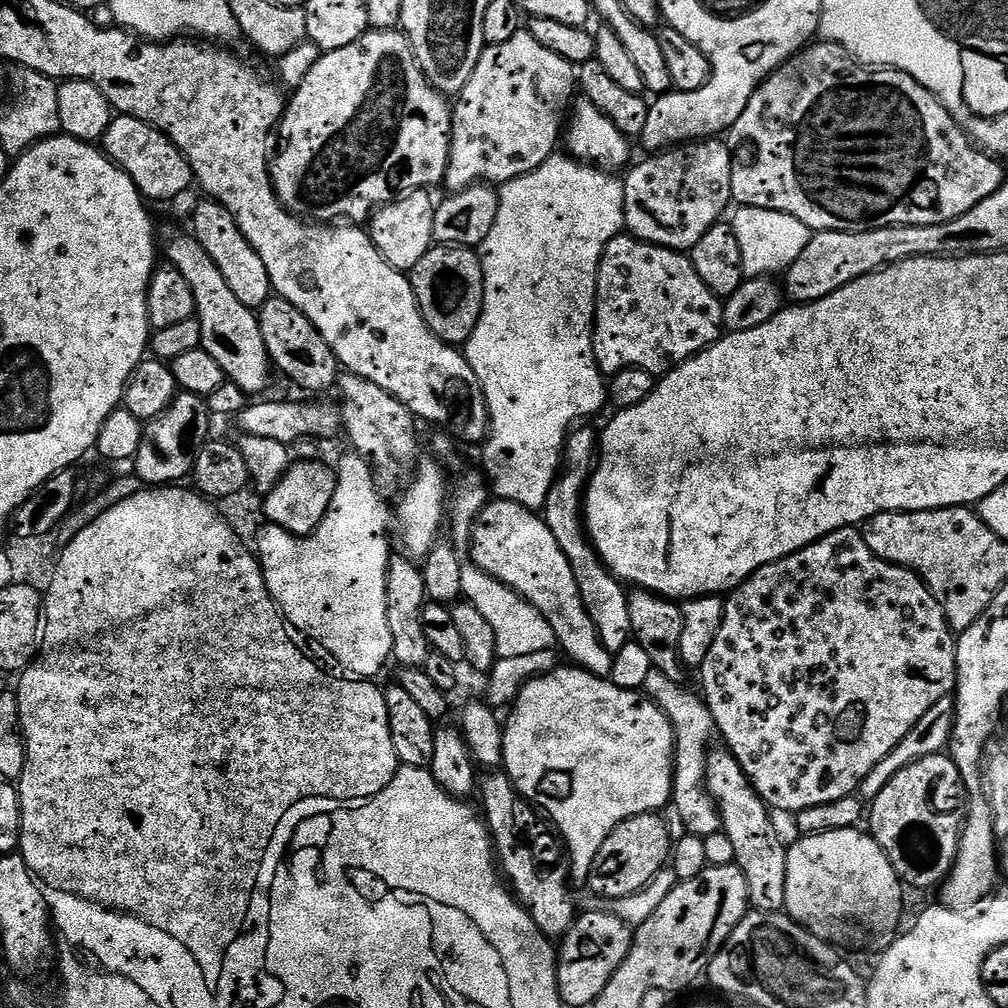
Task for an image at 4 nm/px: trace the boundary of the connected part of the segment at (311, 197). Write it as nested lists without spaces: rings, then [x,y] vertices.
[[[369,30],[364,33],[362,38],[358,38],[358,42],[350,42],[350,46],[342,46],[342,50],[321,54],[318,62],[314,62],[314,66],[310,66],[310,74],[306,74],[306,78],[302,78],[302,82],[291,95],[284,109],[284,116],[278,125],[280,149],[277,152],[275,149],[274,155],[271,157],[270,171],[272,173],[272,189],[276,191],[280,205],[287,208],[292,215],[307,218],[312,222],[364,222],[383,204],[394,202],[402,196],[408,196],[411,192],[435,189],[435,184],[443,185],[452,145],[453,105],[450,103],[449,97],[428,81],[426,74],[420,69],[420,63],[416,61],[414,50],[403,31],[377,32]]]

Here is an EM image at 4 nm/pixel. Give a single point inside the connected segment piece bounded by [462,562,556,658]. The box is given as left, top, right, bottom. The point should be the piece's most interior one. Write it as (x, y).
(518, 629)

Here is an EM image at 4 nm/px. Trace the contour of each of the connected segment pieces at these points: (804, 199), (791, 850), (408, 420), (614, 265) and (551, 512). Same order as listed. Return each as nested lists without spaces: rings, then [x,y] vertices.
[[[831,42],[809,43],[791,56],[776,72],[770,73],[746,102],[746,110],[726,133],[726,143],[732,155],[732,199],[746,208],[774,210],[798,218],[805,226],[817,232],[865,232],[890,226],[938,226],[954,218],[962,218],[966,210],[974,210],[978,202],[986,202],[994,190],[1006,183],[1005,165],[997,157],[973,144],[964,129],[941,104],[940,99],[910,74],[894,68],[865,66],[848,55],[841,44]]]
[[[859,827],[847,828],[846,830],[834,830],[826,834],[818,834],[817,836],[800,836],[796,845],[788,848],[788,861],[786,862],[786,902],[784,903],[787,915],[791,916],[796,923],[800,924],[807,930],[813,932],[820,940],[827,940],[833,946],[841,946],[840,944],[849,944],[852,948],[876,948],[875,950],[883,950],[896,939],[901,931],[900,919],[904,916],[904,892],[905,885],[902,883],[900,876],[894,870],[894,866],[890,866],[890,858],[882,850],[882,846],[878,846],[878,842],[867,831],[860,832]]]
[[[351,374],[341,375],[338,380],[339,388],[342,428],[346,436],[348,432],[349,442],[356,447],[353,448],[355,455],[364,457],[371,464],[377,481],[385,489],[399,489],[405,482],[411,481],[418,467],[418,459],[416,460],[417,421],[410,409],[398,402],[398,398],[386,394],[382,386],[366,382],[366,378]]]
[[[631,234],[616,236],[604,248],[600,269],[596,271],[596,318],[592,325],[594,358],[601,372],[615,374],[627,368],[641,368],[659,378],[715,344],[724,331],[721,297],[715,296],[706,282],[698,278],[691,255],[648,244]]]
[[[582,426],[578,429],[575,429],[568,437],[568,439],[565,441],[565,447],[564,447],[564,463],[562,465],[562,470],[560,475],[556,479],[556,483],[553,484],[550,494],[547,495],[547,500],[544,503],[543,509],[542,509],[542,515],[544,517],[544,520],[546,521],[547,525],[550,527],[550,532],[554,535],[554,538],[558,541],[558,546],[561,547],[563,554],[566,555],[567,561],[570,562],[571,570],[573,571],[574,578],[577,579],[577,585],[578,590],[581,591],[581,597],[582,602],[586,605],[587,613],[590,614],[591,621],[594,622],[595,628],[598,630],[599,637],[602,638],[603,645],[606,646],[608,650],[612,653],[612,655],[615,655],[618,650],[622,650],[622,648],[628,644],[631,641],[631,630],[632,627],[630,626],[630,612],[629,612],[629,604],[628,604],[628,595],[627,595],[627,589],[625,588],[625,585],[616,579],[615,576],[609,571],[607,567],[605,567],[604,563],[601,562],[601,558],[599,554],[596,552],[596,548],[592,546],[591,540],[589,540],[587,536],[587,529],[584,526],[583,522],[583,500],[584,500],[584,491],[587,488],[588,480],[591,476],[591,472],[593,470],[593,467],[595,465],[596,461],[596,453],[598,450],[598,434],[596,430],[592,430],[590,428],[584,428],[588,426]]]

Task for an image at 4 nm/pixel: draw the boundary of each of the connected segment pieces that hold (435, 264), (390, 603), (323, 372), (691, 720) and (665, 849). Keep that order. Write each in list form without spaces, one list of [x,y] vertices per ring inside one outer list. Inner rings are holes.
[[[433,246],[410,273],[412,289],[426,326],[442,342],[463,346],[474,334],[484,309],[484,265],[473,249]]]
[[[393,554],[388,559],[386,578],[386,623],[390,625],[392,660],[400,668],[423,668],[433,652],[422,626],[422,610],[429,603],[421,565],[411,555]],[[416,563],[416,564],[415,564]]]
[[[273,295],[258,310],[262,338],[266,342],[268,358],[272,361],[275,371],[280,372],[288,380],[293,380],[308,394],[324,394],[328,387],[337,383],[342,369],[336,363],[336,356],[330,346],[318,334],[318,330],[301,312],[282,297]]]
[[[655,670],[646,678],[643,691],[648,699],[655,702],[666,714],[666,718],[672,724],[672,732],[676,735],[676,763],[672,773],[672,798],[671,807],[676,807],[676,816],[680,819],[683,831],[690,836],[706,837],[721,831],[720,812],[708,793],[708,787],[704,784],[706,778],[706,762],[710,745],[708,743],[717,739],[716,723],[710,714],[703,695],[694,693],[688,686],[678,682],[670,682],[666,674]]]
[[[647,812],[626,818],[626,822],[619,824],[610,838],[602,842],[602,850],[598,850],[598,858],[594,858],[586,881],[586,887],[594,895],[605,896],[608,902],[626,898],[642,891],[666,868],[672,854],[674,836],[668,833],[668,824],[662,817],[655,812]]]

